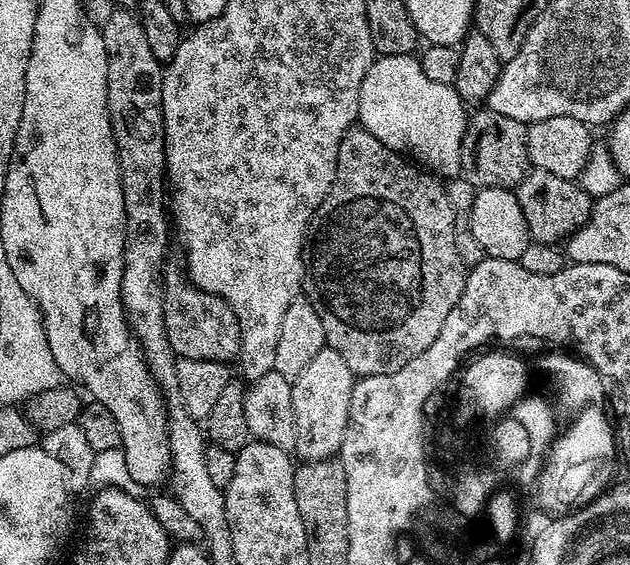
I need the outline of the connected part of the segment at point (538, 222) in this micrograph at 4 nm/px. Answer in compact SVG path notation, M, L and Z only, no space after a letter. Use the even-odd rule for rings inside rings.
M534 168L527 172L525 178L518 183L516 191L533 243L558 244L565 241L590 218L592 197L582 189L581 183L556 178L556 174L548 174L548 170Z

